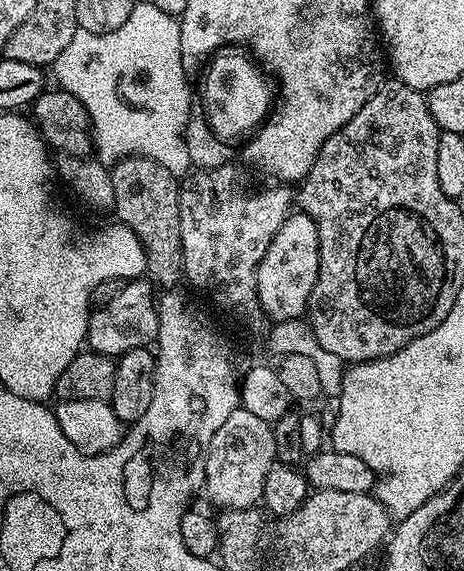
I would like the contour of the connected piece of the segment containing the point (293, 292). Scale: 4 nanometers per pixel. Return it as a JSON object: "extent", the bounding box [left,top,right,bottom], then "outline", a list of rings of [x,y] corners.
{"extent":[256,211,318,322],"outline":[[[291,211],[290,217],[282,223],[280,230],[276,230],[276,236],[272,238],[256,274],[256,290],[263,313],[267,317],[271,316],[271,321],[274,322],[299,319],[307,311],[312,286],[316,286],[317,277],[318,235],[316,234],[316,222],[312,222],[312,218],[308,218],[308,214],[304,211]]]}

